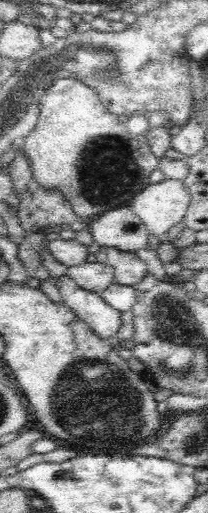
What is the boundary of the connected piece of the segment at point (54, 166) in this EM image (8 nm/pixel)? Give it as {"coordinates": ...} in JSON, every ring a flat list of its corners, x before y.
{"coordinates":[[57,78,47,87,39,105,38,122,22,144,25,158,40,188,63,193,77,216,92,220,111,209,130,206,133,197,151,185,150,175,157,170,158,159,147,144,148,129,132,136,125,127,128,118,110,115,92,87,77,78]]}

